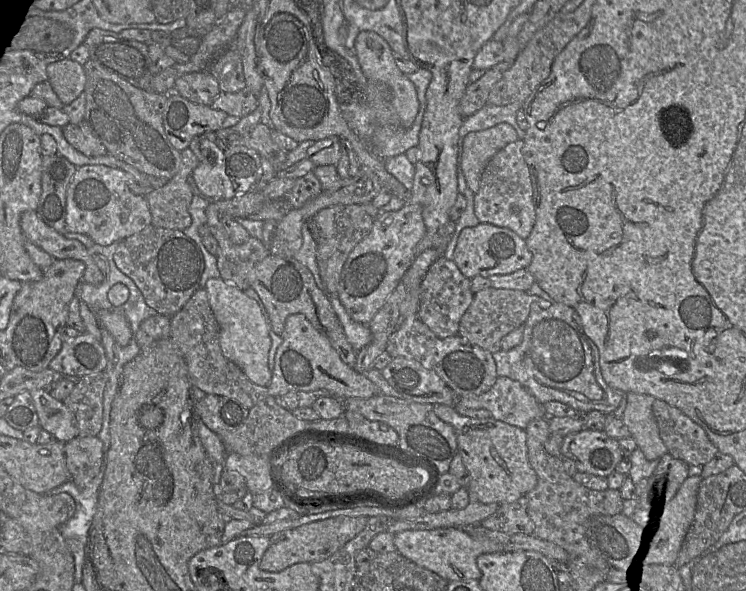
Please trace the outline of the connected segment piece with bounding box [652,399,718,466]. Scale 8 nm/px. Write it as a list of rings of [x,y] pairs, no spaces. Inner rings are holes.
[[[655,399],[652,405],[660,437],[668,452],[689,466],[704,466],[718,452],[705,430],[680,409]]]

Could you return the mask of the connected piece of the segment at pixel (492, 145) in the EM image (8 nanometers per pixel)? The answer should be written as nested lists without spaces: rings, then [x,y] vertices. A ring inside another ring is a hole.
[[[507,123],[468,133],[463,140],[461,170],[469,189],[475,194],[481,175],[490,159],[502,148],[515,142],[518,135]]]

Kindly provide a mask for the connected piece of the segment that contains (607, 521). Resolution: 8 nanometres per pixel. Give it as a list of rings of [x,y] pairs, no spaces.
[[[624,513],[594,515],[588,519],[587,538],[610,566],[623,574],[642,572],[640,527]]]

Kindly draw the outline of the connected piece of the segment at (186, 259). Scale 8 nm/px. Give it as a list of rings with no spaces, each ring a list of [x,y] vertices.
[[[147,226],[118,242],[113,256],[117,268],[141,291],[145,303],[158,314],[172,317],[200,288],[204,260],[199,247],[183,231]]]

